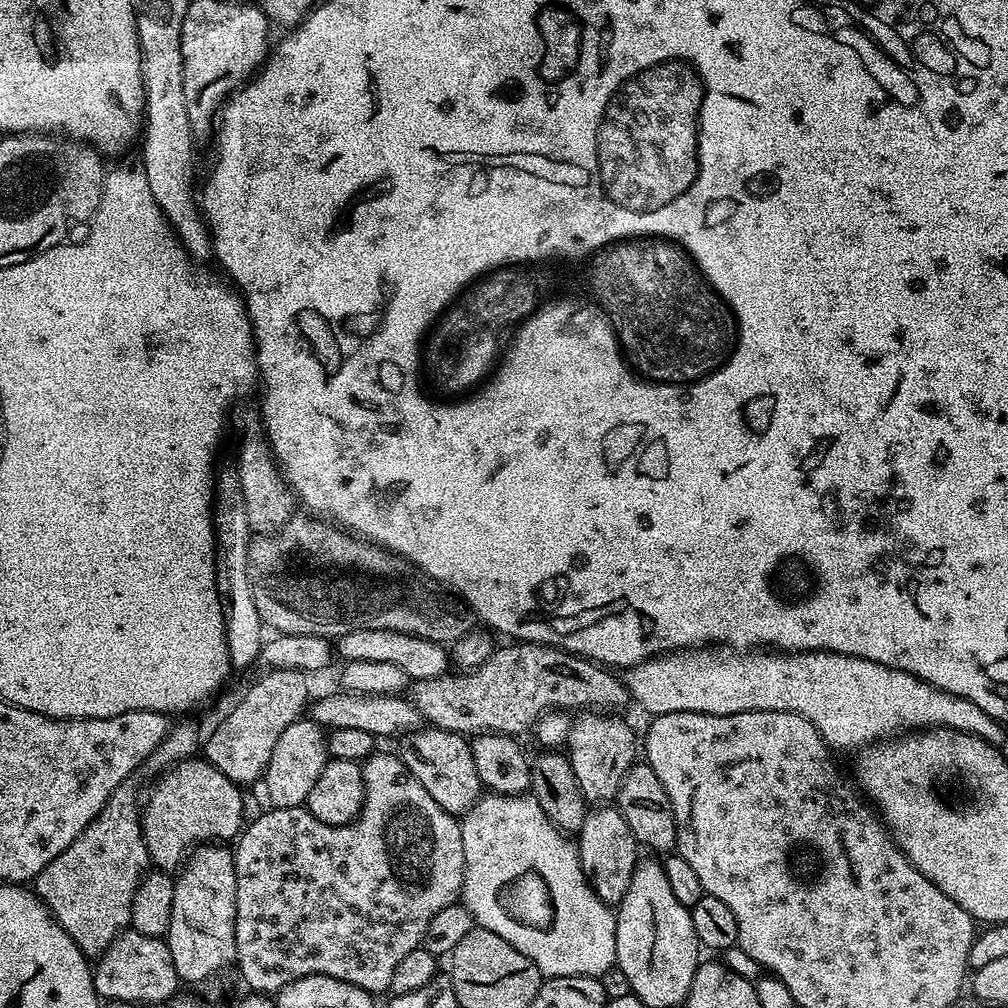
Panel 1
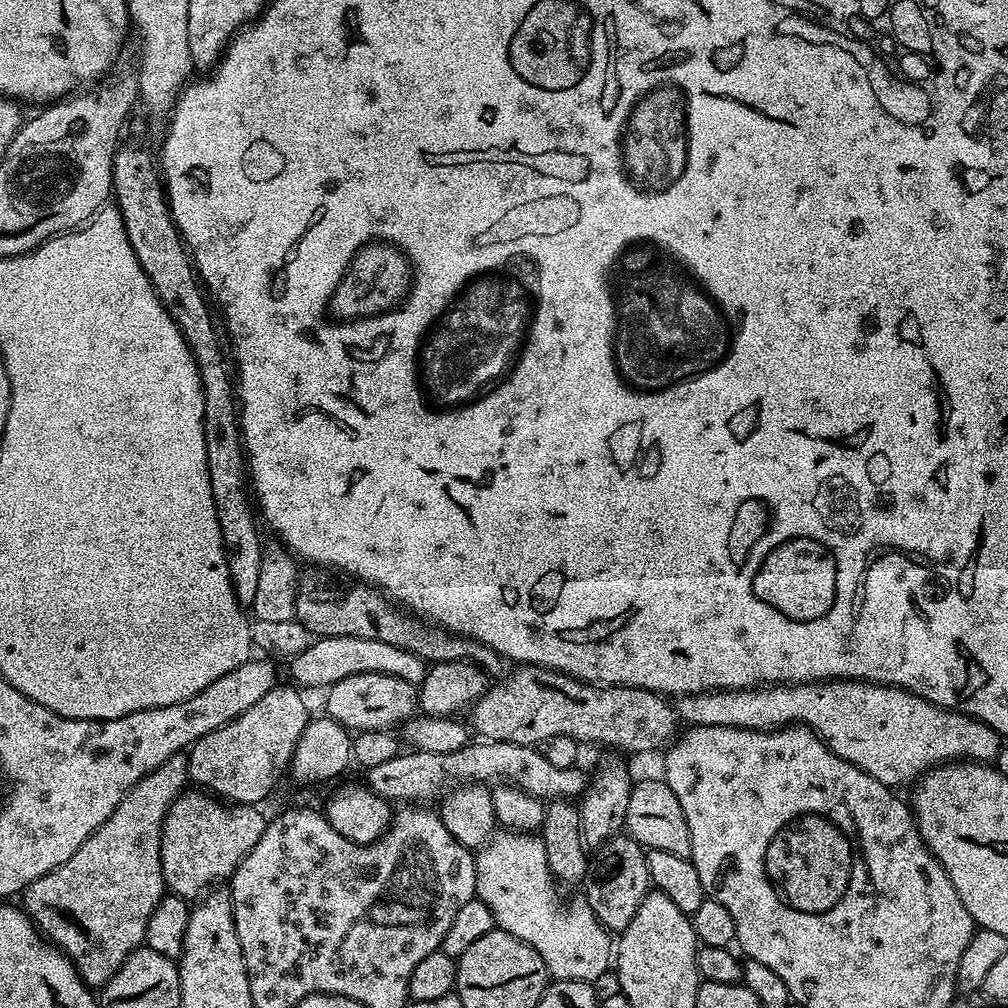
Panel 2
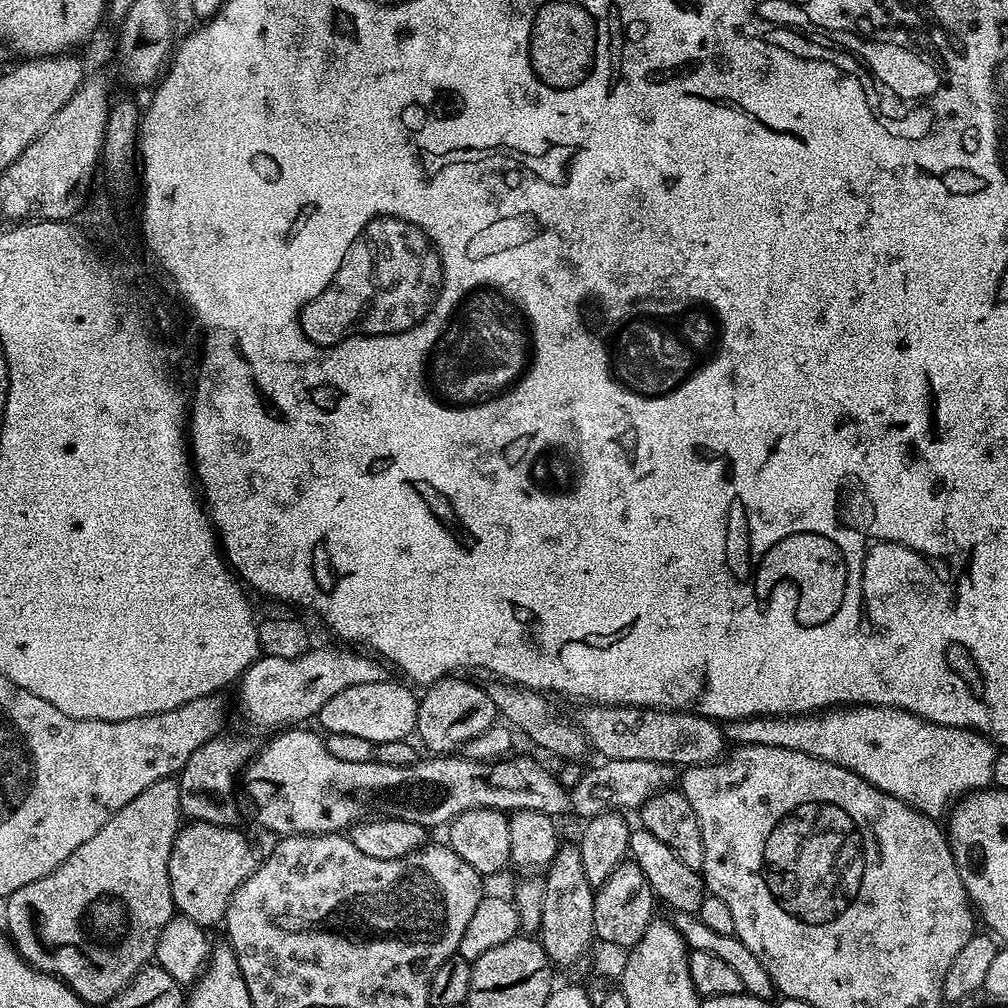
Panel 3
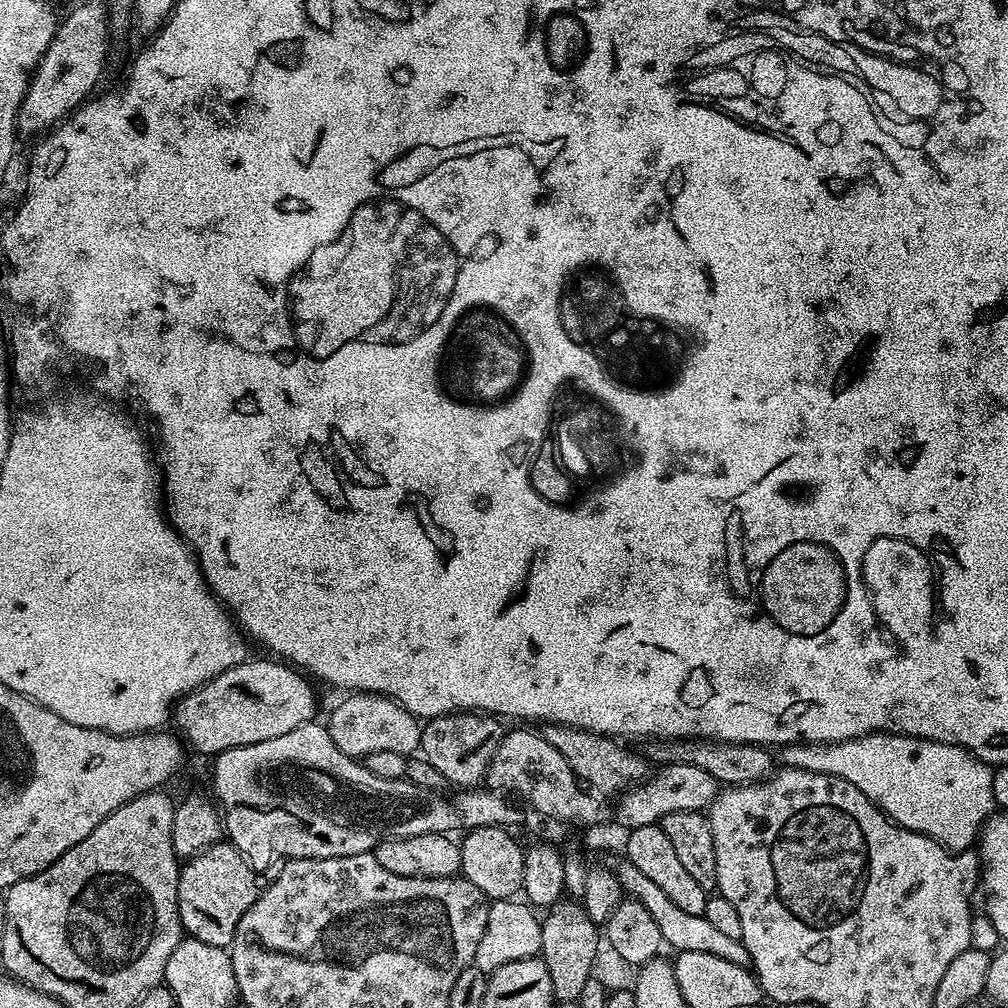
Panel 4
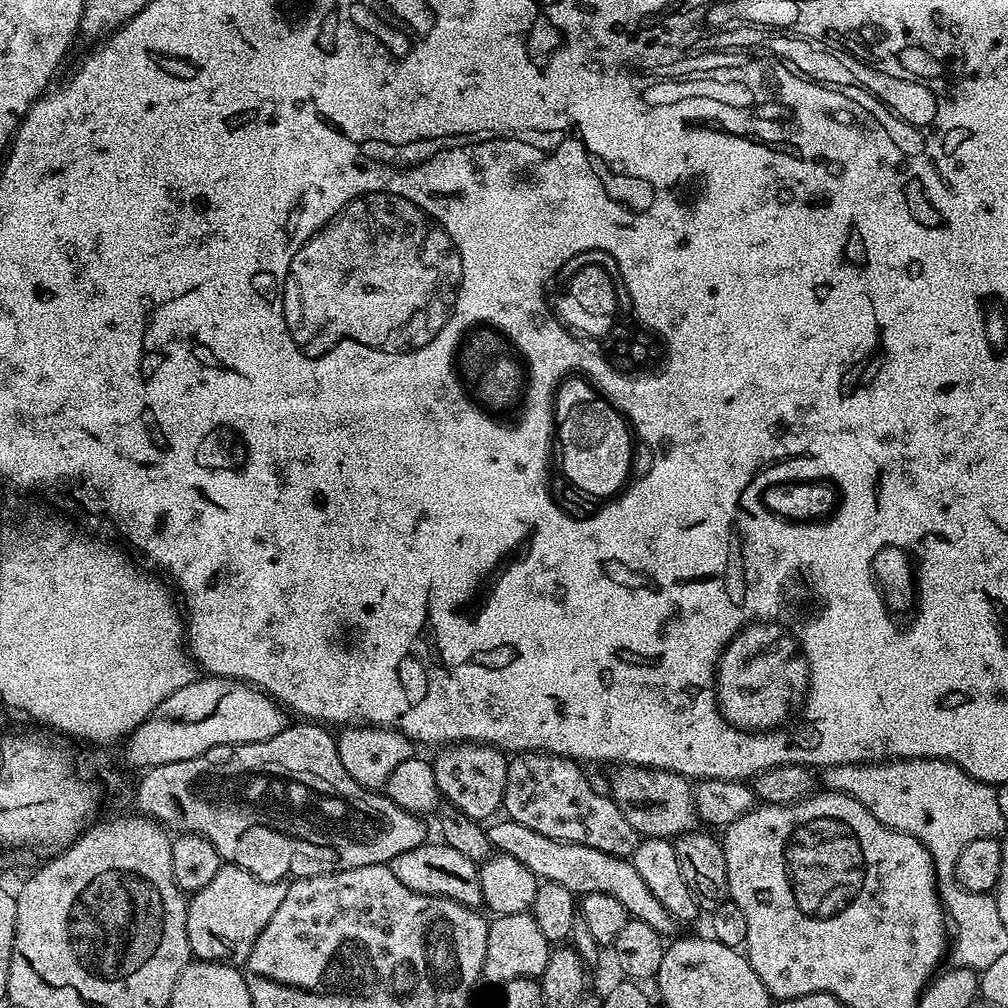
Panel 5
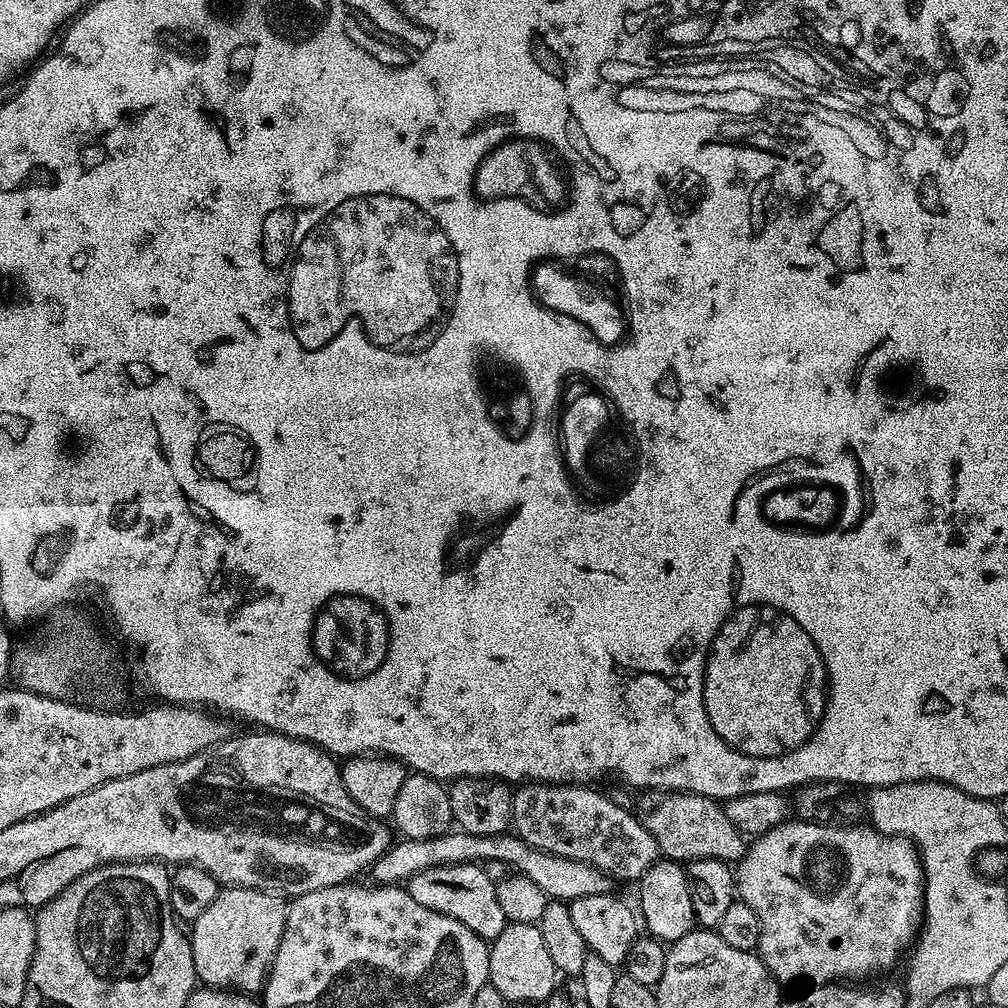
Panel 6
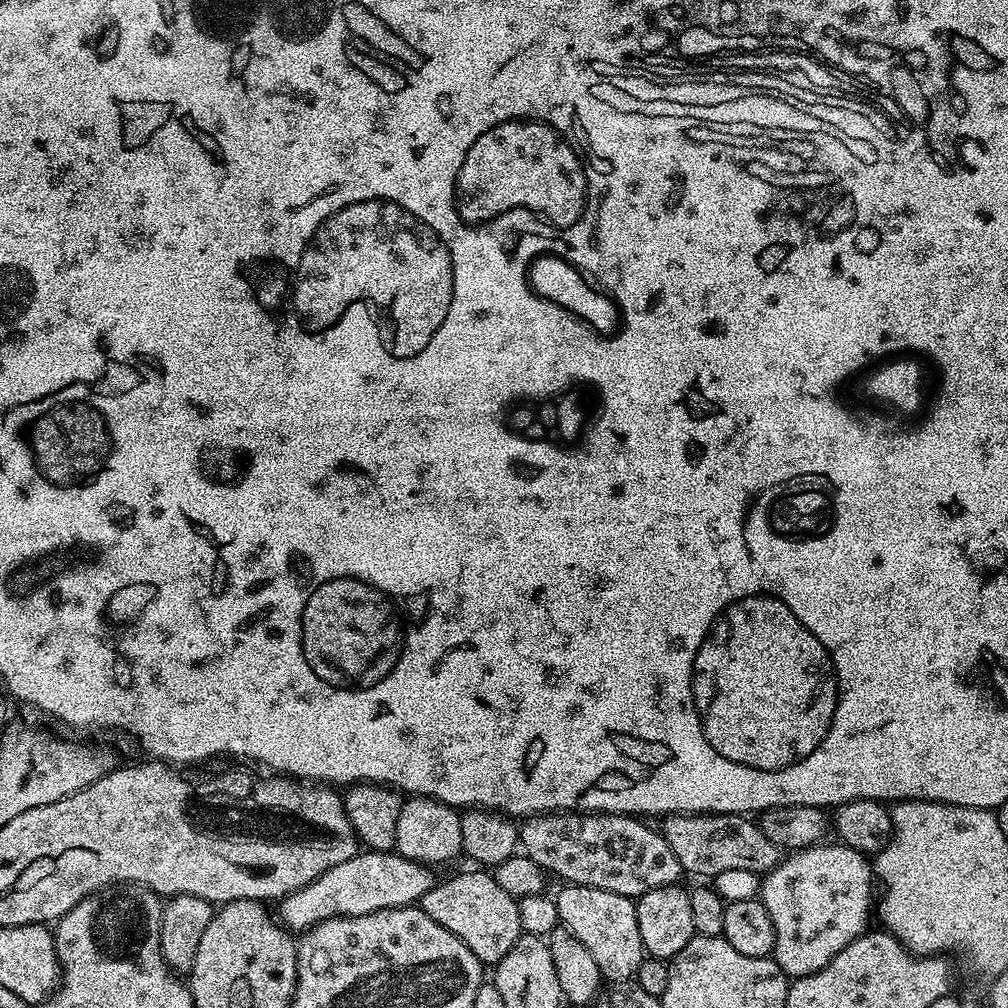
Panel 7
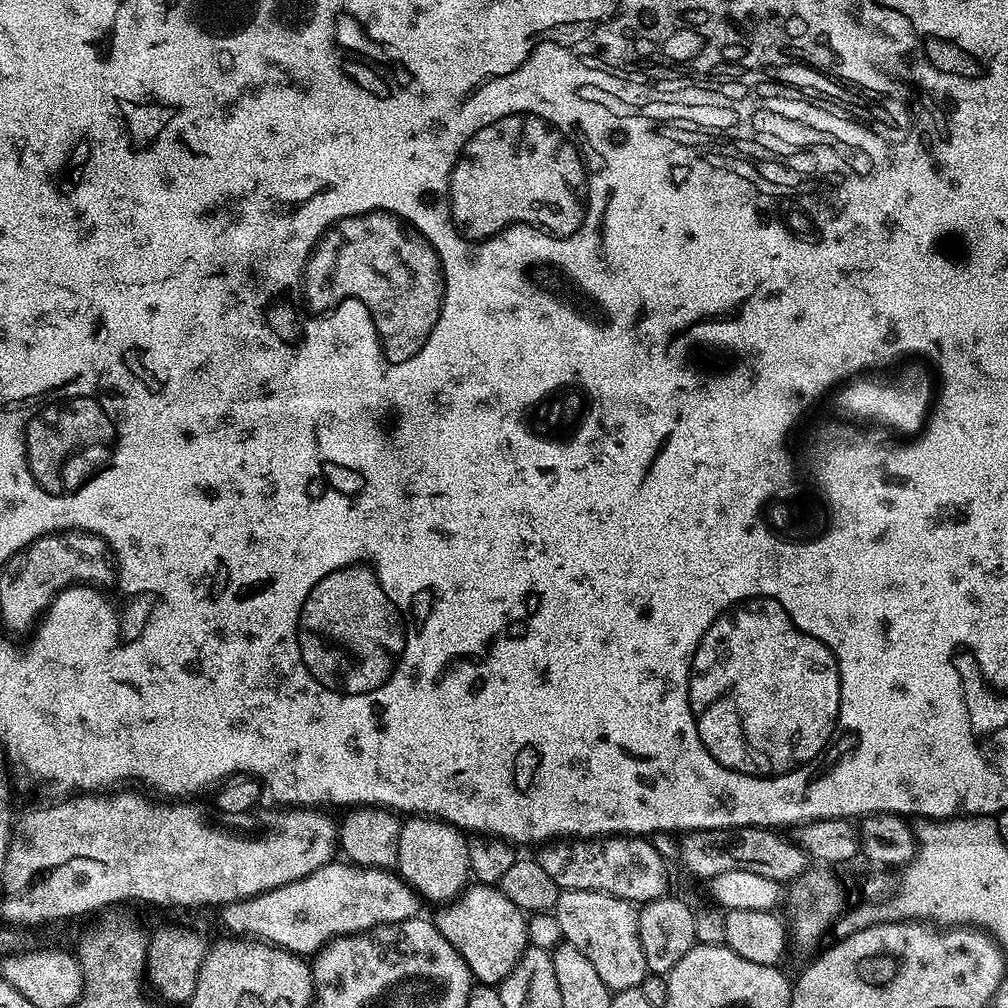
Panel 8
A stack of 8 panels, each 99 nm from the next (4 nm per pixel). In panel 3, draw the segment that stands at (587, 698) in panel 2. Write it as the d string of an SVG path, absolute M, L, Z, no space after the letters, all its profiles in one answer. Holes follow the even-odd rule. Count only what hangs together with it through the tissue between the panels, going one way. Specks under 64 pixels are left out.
M588 706L584 713L578 717L578 723L587 738L589 745L593 749L596 748L601 752L604 760L633 760L634 762L662 762L663 764L671 764L673 766L691 766L701 768L704 764L715 764L717 760L725 755L726 737L723 727L715 720L709 720L706 716L696 716L693 712L666 712L659 708L610 708L607 706Z

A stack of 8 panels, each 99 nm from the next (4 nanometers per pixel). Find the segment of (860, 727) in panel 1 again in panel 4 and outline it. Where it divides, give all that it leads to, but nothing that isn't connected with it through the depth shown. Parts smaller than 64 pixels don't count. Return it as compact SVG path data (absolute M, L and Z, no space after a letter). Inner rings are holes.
M882 731L853 740L843 740L837 744L786 744L779 752L779 763L785 768L846 778L850 786L858 786L858 790L862 790L862 794L866 794L872 804L877 804L888 819L904 828L921 832L931 840L937 840L950 852L969 851L977 843L980 830L988 817L997 811L994 802L993 765L978 759L975 754L956 744Z

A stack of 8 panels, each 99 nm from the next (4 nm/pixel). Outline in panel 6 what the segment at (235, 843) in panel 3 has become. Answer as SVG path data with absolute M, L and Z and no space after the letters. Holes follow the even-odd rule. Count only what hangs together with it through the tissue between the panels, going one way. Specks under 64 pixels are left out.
M228 886L221 890L214 902L190 924L197 981L210 988L235 990L241 994L259 993L272 969L278 942L282 942L287 913L285 901L263 888Z

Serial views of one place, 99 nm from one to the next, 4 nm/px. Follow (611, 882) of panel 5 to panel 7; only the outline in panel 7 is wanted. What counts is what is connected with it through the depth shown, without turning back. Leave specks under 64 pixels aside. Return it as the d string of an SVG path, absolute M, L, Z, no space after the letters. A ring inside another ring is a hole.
M357 851L356 855L330 866L326 874L314 878L304 888L299 888L279 901L279 919L285 928L300 934L313 928L318 922L335 916L357 916L370 914L374 910L387 908L407 908L415 905L430 890L434 883L433 869L419 864L399 852Z

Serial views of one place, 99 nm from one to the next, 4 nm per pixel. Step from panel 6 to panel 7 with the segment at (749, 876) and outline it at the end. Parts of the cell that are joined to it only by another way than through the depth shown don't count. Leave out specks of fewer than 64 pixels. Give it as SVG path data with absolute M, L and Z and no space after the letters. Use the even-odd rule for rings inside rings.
M821 842L811 848L801 848L785 855L780 863L763 877L760 886L760 901L770 914L770 922L774 922L776 965L790 978L809 976L822 966L826 966L850 942L869 931L868 915L874 912L874 868L865 853L851 847L845 842L828 844Z

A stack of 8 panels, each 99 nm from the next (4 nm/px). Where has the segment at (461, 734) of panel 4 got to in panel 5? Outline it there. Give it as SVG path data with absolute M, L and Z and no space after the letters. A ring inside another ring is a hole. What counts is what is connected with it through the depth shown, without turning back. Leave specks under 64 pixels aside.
M453 742L441 747L436 760L431 761L434 782L441 797L453 804L462 814L477 822L488 822L501 811L503 794L506 790L509 757L491 744ZM493 815L493 816L492 816ZM492 816L492 817L491 817Z

